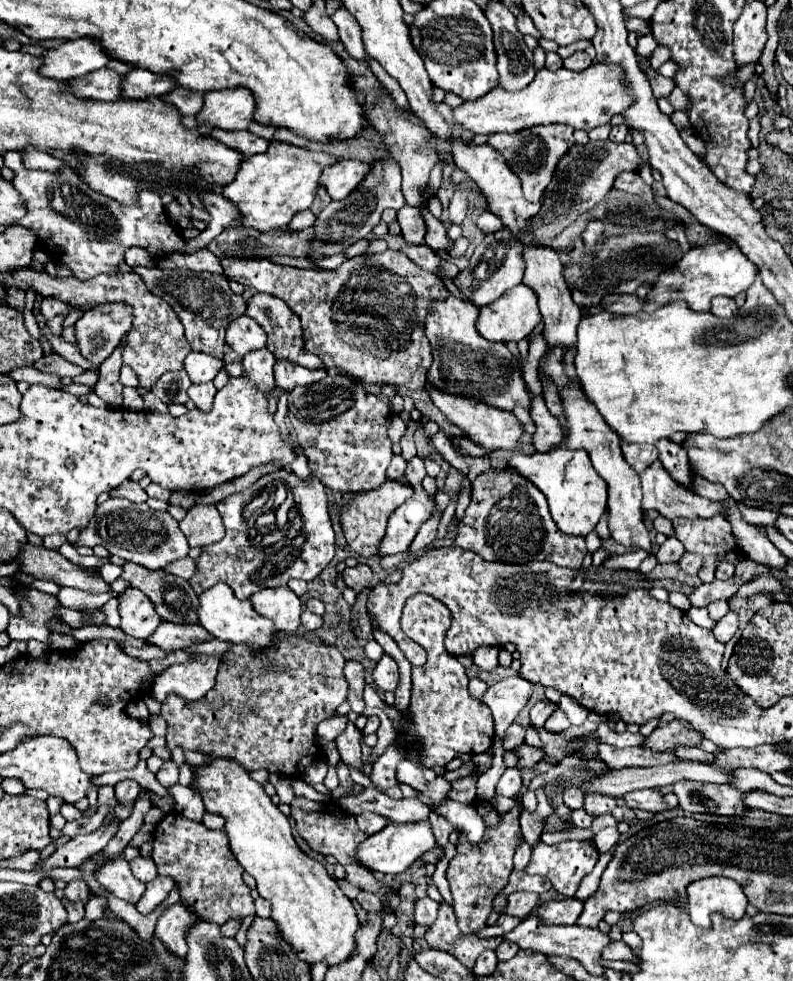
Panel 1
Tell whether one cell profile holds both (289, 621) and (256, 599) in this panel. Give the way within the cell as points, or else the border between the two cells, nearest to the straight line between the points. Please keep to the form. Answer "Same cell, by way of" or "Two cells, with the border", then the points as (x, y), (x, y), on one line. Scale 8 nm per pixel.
Same cell, by way of (285, 612)

